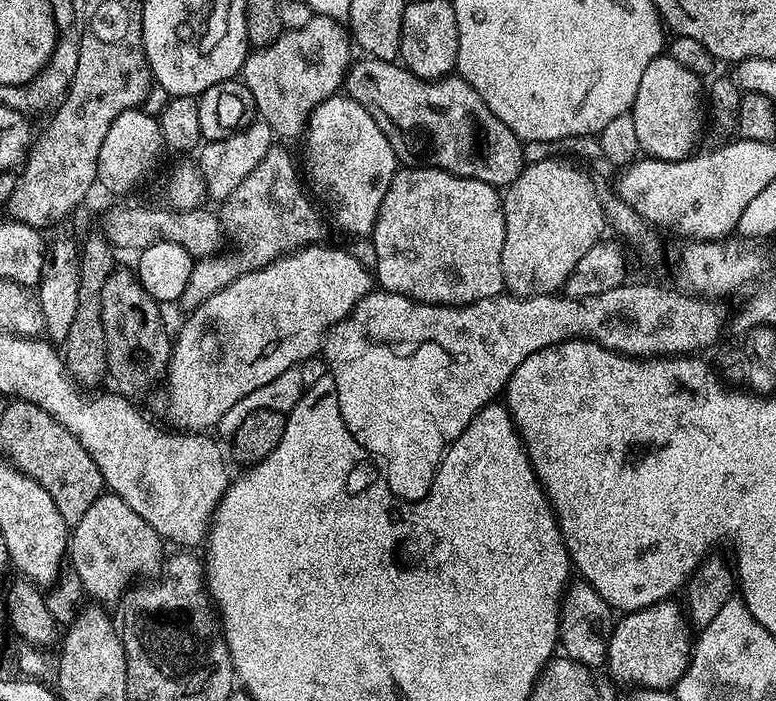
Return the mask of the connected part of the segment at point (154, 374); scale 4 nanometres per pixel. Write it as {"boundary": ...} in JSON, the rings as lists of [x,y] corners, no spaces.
{"boundary":[[[117,266],[106,278],[106,284],[102,286],[102,330],[104,331],[104,354],[108,357],[107,375],[116,379],[115,391],[121,396],[137,398],[147,388],[159,385],[165,379],[168,368],[168,357],[172,355],[173,341],[170,332],[160,328],[161,305],[138,282],[135,271],[131,267]]]}

